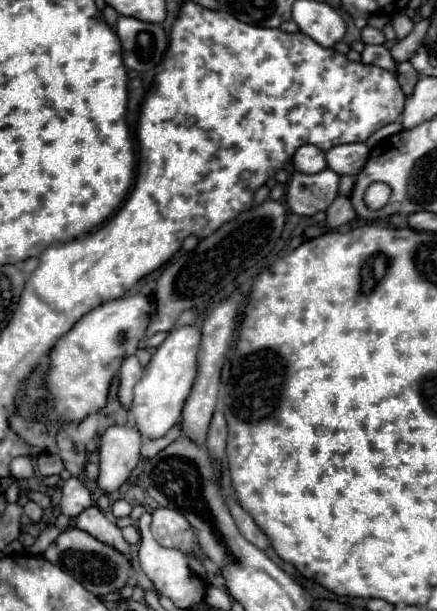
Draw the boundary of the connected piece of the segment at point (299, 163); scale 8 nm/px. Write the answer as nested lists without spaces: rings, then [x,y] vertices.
[[[305,144],[305,146],[301,146],[301,148],[295,152],[295,156],[293,156],[293,166],[295,166],[297,172],[317,174],[319,170],[325,170],[325,168],[327,168],[325,152],[319,150],[317,146]]]

